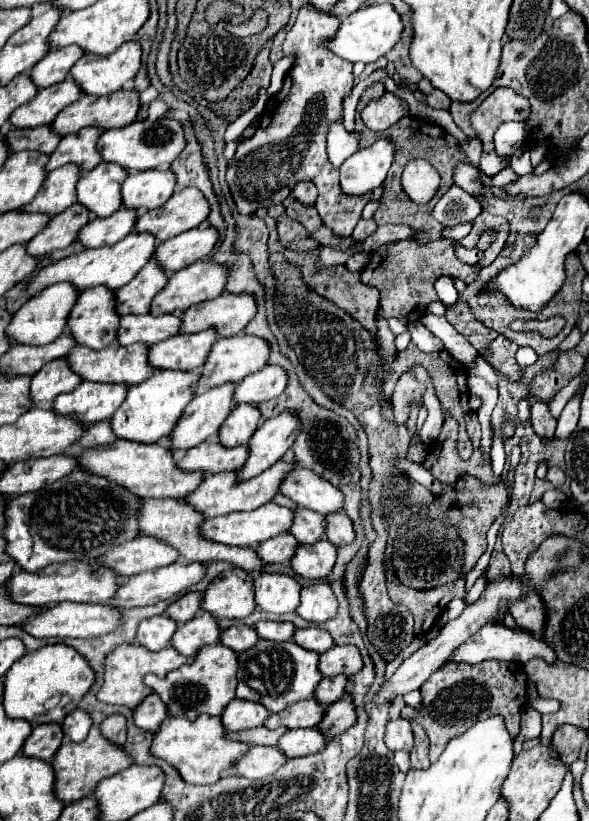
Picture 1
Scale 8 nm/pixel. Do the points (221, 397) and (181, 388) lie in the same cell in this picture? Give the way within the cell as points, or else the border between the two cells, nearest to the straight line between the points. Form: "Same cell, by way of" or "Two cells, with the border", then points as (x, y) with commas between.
Two cells, with the border (170, 437), (177, 421), (180, 421), (187, 405), (192, 402), (198, 392)

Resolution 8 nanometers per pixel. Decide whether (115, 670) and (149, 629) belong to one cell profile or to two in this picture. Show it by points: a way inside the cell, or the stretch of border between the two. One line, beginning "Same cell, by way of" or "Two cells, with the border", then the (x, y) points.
Two cells, with the border (135, 643), (144, 646), (144, 648), (148, 648), (148, 650), (152, 652), (163, 650), (164, 648), (167, 648), (171, 645)

